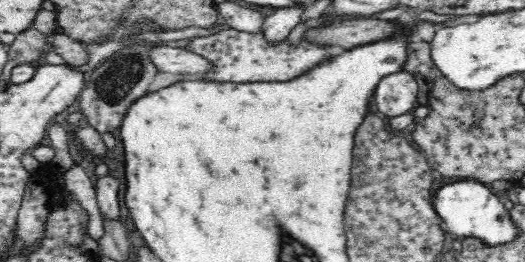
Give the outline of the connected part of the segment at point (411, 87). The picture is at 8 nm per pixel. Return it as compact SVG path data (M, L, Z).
M394 72L382 78L374 92L374 104L388 120L404 116L414 110L418 84L410 72Z

